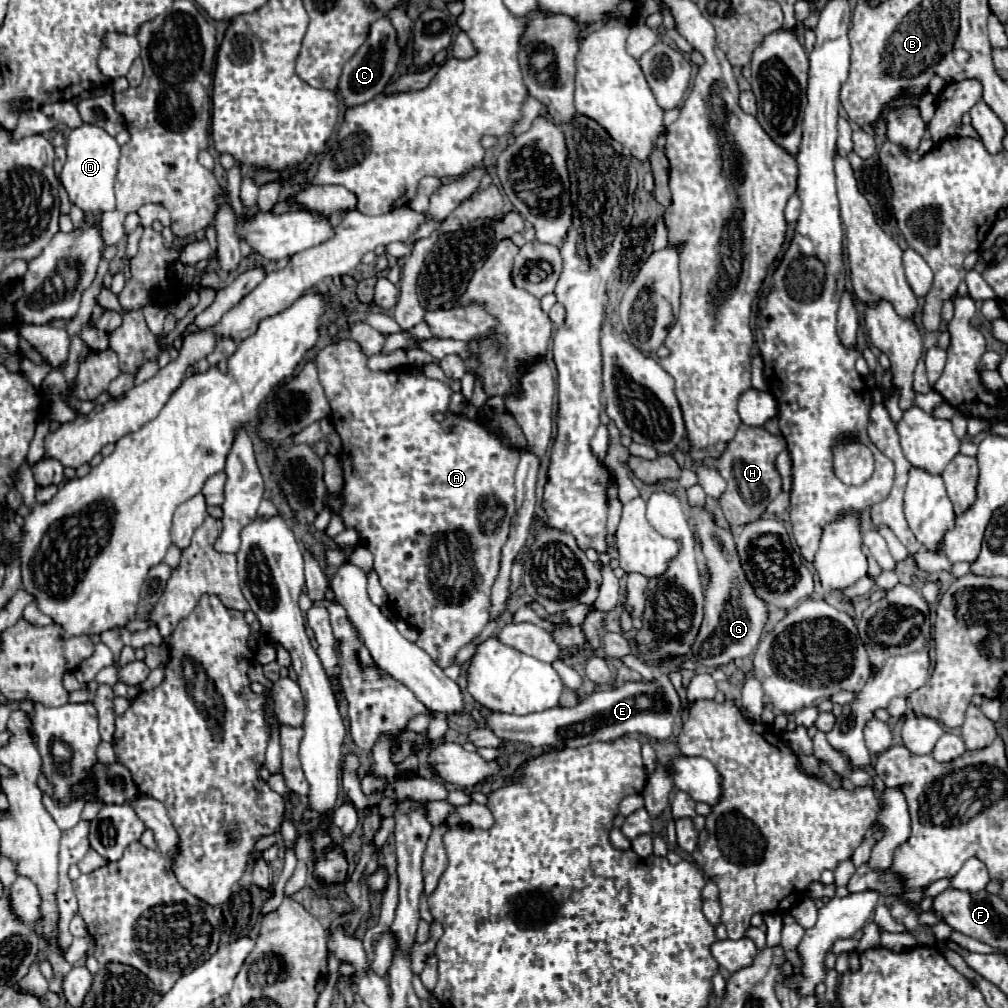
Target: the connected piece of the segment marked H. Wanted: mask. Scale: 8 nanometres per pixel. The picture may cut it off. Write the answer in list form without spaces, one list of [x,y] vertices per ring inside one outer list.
[[[740,424],[736,436],[726,444],[720,456],[704,458],[702,464],[706,468],[714,468],[726,480],[726,492],[720,496],[720,506],[730,522],[730,526],[744,526],[758,520],[768,502],[772,502],[782,490],[782,478],[776,470],[776,456],[786,448],[786,440],[782,436],[774,436],[766,432],[762,426],[746,426]]]

